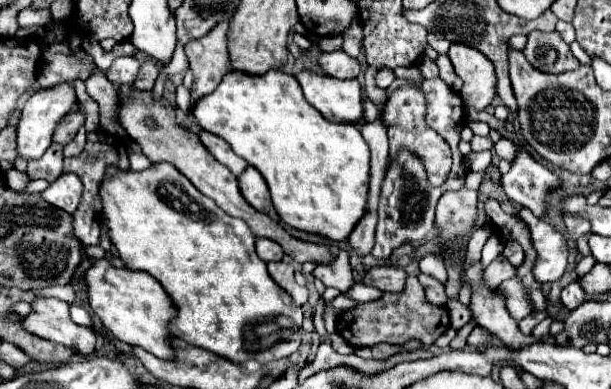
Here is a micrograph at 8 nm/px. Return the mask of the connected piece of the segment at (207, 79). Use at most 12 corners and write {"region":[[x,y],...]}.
{"region":[[228,21],[184,47],[194,73],[190,109],[228,73]]}

